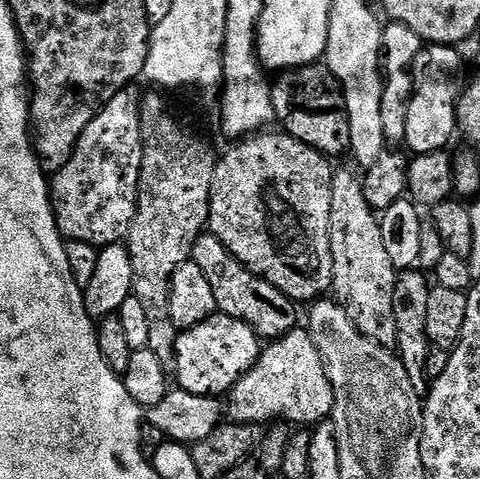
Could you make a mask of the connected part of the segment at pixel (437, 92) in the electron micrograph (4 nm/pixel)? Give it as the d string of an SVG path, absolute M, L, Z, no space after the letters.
M426 44L420 54L416 54L412 69L414 92L408 102L408 130L404 141L414 156L441 152L456 136L458 97L464 84L462 56L458 51L457 47L449 44Z

